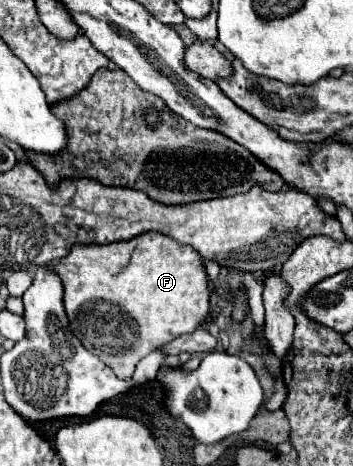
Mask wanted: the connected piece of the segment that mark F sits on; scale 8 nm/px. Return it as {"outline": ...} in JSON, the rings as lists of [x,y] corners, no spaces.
{"outline":[[[147,232],[127,242],[111,242],[103,246],[87,244],[73,248],[75,250],[71,250],[69,256],[53,264],[65,286],[63,302],[69,316],[69,328],[81,340],[81,344],[99,356],[99,360],[105,362],[119,378],[129,378],[135,372],[137,362],[149,352],[169,344],[181,334],[197,330],[205,322],[209,314],[211,288],[203,260],[199,254],[195,254],[195,250],[191,250],[191,246],[177,244],[159,232]]]}

